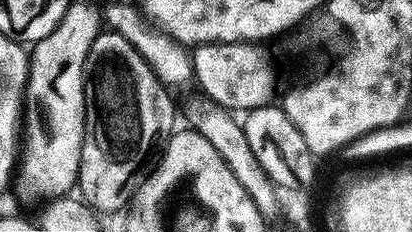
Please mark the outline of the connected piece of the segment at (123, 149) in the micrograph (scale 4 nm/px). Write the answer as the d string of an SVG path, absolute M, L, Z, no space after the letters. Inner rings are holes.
M110 30L100 31L83 63L85 134L77 181L82 199L92 209L100 213L117 211L123 187L142 166L155 139L166 137L176 127L175 108L167 92L143 55L126 38Z

